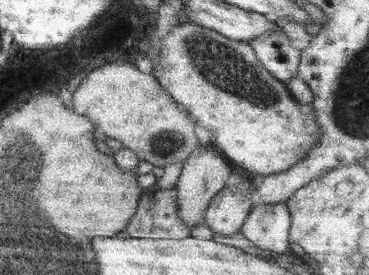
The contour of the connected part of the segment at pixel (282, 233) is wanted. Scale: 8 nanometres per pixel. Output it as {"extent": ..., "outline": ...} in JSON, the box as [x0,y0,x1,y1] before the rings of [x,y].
{"extent":[240,202,291,256],"outline":[[[285,202],[257,204],[251,208],[240,232],[258,248],[276,256],[290,253],[291,214]]]}

